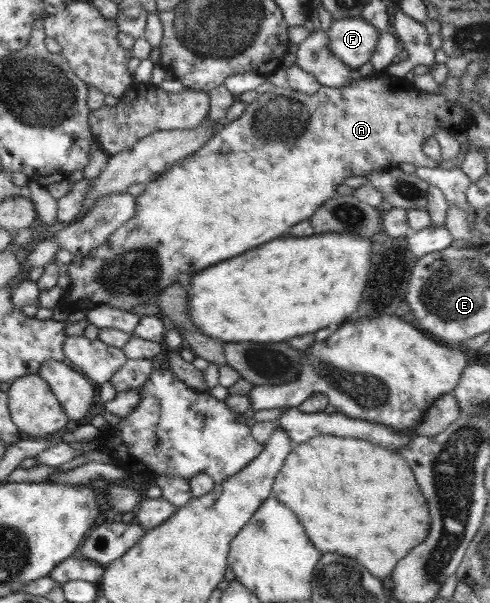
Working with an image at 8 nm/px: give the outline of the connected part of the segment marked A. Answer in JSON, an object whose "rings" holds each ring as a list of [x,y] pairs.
{"rings":[[[386,71],[377,72],[375,75],[365,76],[360,79],[350,80],[348,84],[340,87],[330,87],[321,85],[316,93],[306,94],[296,89],[292,89],[286,85],[281,87],[273,86],[268,91],[258,94],[258,98],[249,104],[245,104],[244,112],[234,119],[232,122],[226,122],[204,146],[200,147],[193,154],[186,156],[183,160],[176,162],[169,170],[166,170],[160,177],[151,179],[146,184],[146,189],[136,197],[136,215],[126,221],[124,225],[120,225],[104,245],[100,245],[98,249],[94,249],[88,257],[80,257],[74,255],[72,263],[68,263],[67,271],[70,278],[70,285],[65,290],[59,305],[64,306],[66,310],[89,310],[96,304],[108,304],[110,307],[133,311],[133,308],[141,303],[154,303],[162,288],[166,288],[178,280],[178,271],[184,269],[184,273],[194,273],[200,271],[204,267],[210,267],[218,261],[230,259],[238,253],[244,253],[246,249],[258,247],[258,243],[266,243],[274,237],[280,237],[282,233],[288,233],[288,229],[296,223],[308,220],[324,201],[332,199],[338,193],[336,188],[342,185],[346,177],[356,177],[356,175],[364,176],[370,171],[378,171],[378,169],[398,168],[401,163],[410,163],[415,167],[437,167],[439,166],[433,159],[430,159],[422,149],[426,138],[432,137],[436,131],[448,130],[468,131],[471,127],[472,110],[468,104],[451,100],[448,96],[440,91],[429,93],[421,91],[413,84],[407,83],[405,78],[390,76]]]}

